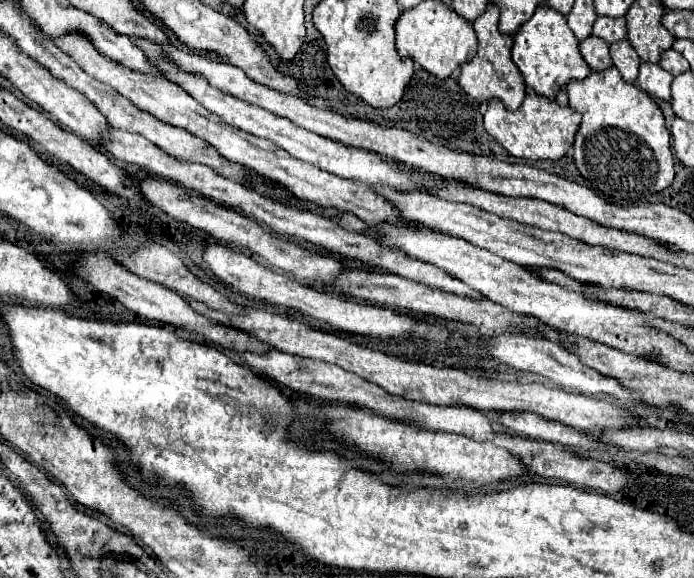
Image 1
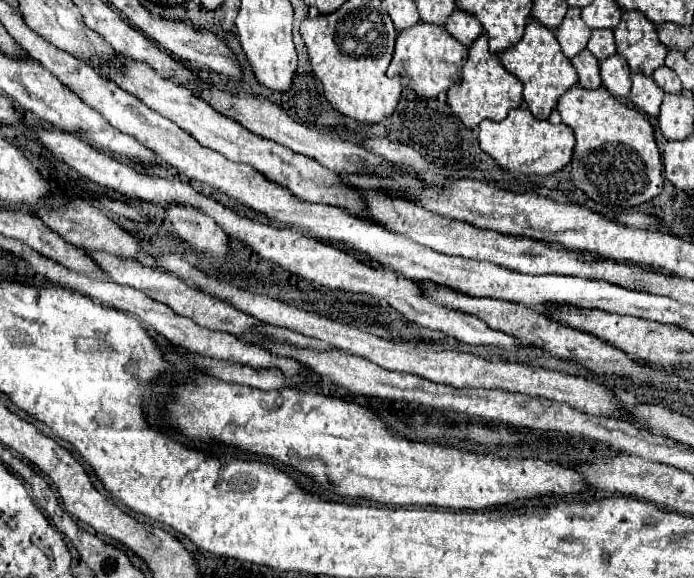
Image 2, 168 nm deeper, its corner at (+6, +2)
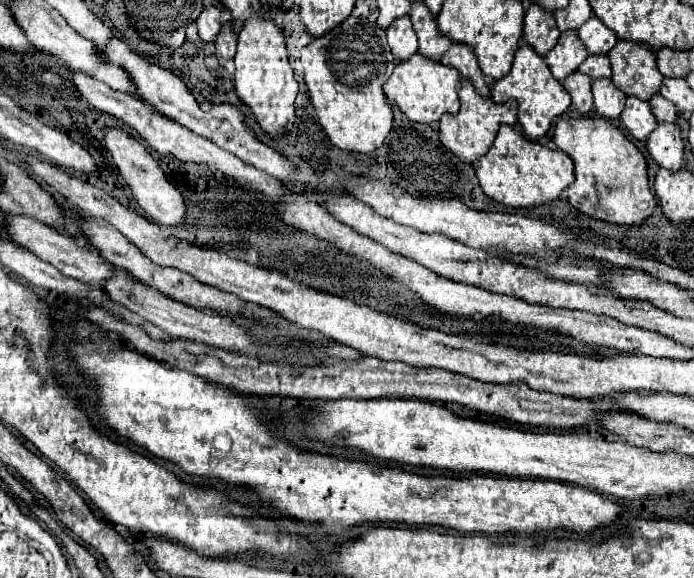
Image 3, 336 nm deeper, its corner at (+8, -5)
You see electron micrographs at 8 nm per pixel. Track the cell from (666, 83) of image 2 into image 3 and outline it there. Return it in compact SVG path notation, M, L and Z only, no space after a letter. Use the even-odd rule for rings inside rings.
M660 93L650 99L650 107L652 107L652 113L654 113L654 117L656 117L658 121L674 123L676 117L678 117L678 111L676 111L674 103L670 103L668 99L664 99Z

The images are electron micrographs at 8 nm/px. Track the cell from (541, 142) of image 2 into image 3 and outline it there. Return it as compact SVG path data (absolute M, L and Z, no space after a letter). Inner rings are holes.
M502 125L490 151L478 161L476 177L486 197L512 209L532 209L546 205L562 195L562 191L574 183L574 165L562 151L550 151L548 147L526 139L518 129Z

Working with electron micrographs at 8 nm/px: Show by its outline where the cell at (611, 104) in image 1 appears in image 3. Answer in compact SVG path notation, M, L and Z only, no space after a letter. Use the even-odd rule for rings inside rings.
M564 115L556 123L552 139L574 161L576 181L568 187L568 201L574 209L614 225L642 225L654 213L658 201L648 185L646 159L608 119Z

